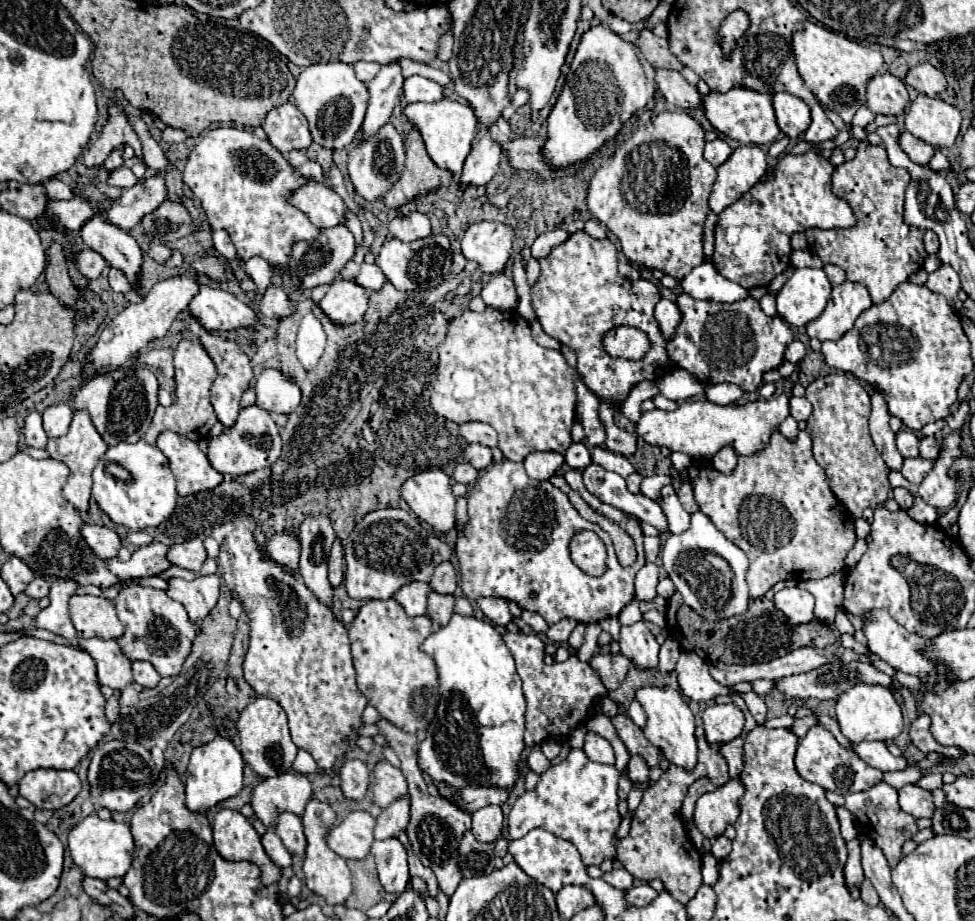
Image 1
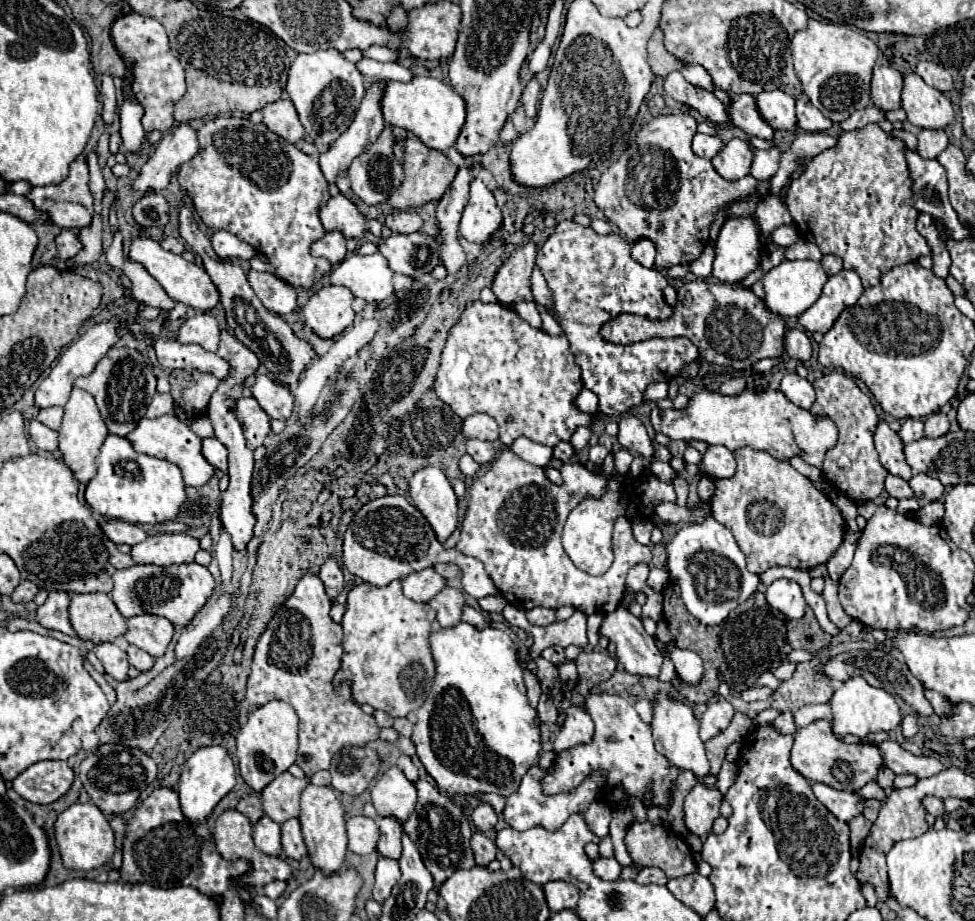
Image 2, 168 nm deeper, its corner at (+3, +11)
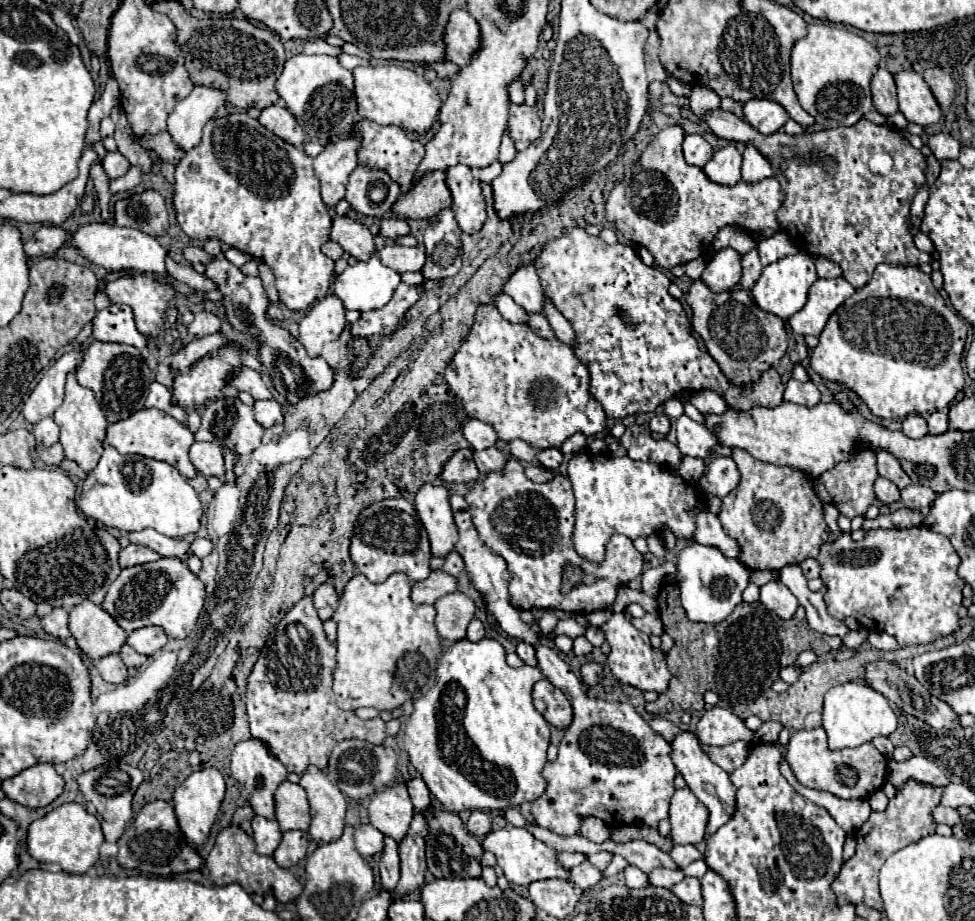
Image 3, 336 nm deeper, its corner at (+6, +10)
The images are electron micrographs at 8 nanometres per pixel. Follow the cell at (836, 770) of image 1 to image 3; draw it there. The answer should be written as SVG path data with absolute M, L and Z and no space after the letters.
M822 727L792 733L786 747L786 759L800 785L832 793L838 799L866 799L886 783L888 761L872 743L864 743L854 749L830 751L826 745L826 731Z

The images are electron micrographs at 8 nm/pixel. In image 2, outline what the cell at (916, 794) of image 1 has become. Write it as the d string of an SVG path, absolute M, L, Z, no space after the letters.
M925 796L925 798L923 798L923 806L925 806L925 810L927 810L929 814L933 814L935 818L939 818L939 816L945 814L943 802L941 802L939 798L935 798L935 796Z

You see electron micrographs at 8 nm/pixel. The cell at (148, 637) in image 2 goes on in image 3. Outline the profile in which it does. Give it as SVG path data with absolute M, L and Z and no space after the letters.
M142 627L128 635L128 645L144 655L156 653L158 649L162 649L166 645L166 641L168 641L168 637L164 635L164 631L160 627Z

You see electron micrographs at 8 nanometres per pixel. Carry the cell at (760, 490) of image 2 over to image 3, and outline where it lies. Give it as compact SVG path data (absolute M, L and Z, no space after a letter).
M734 449L732 459L742 473L742 481L722 499L718 519L724 531L740 543L740 561L750 569L776 571L784 565L816 557L828 533L822 503L814 493L812 479L798 469L758 461L744 449Z

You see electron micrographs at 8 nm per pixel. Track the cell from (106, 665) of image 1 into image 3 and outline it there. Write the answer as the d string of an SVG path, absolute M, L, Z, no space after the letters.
M106 655L100 661L94 663L94 667L100 671L102 679L108 683L122 683L126 681L126 665L118 655Z

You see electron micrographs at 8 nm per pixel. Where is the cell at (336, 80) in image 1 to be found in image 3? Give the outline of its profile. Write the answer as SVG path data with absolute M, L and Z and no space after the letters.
M294 55L286 59L284 69L276 81L276 91L284 99L288 111L296 117L300 127L316 141L326 145L332 135L352 129L356 123L356 95L354 79L336 57L330 55Z

